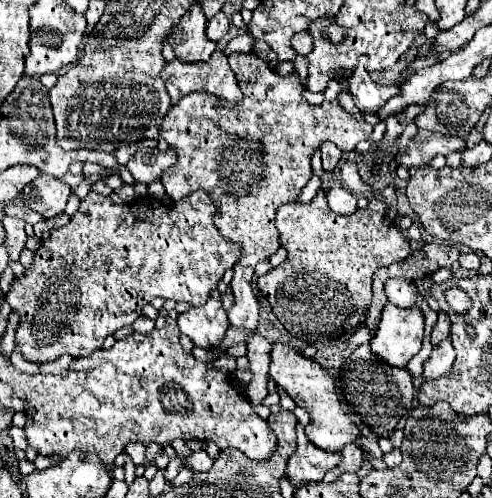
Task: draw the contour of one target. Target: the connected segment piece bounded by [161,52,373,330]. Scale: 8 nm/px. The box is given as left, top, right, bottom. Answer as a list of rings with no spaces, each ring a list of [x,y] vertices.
[[[255,52],[249,54],[231,54],[229,56],[231,70],[239,78],[239,88],[243,92],[241,104],[235,108],[217,108],[215,96],[211,94],[187,94],[181,98],[181,102],[167,112],[161,124],[161,138],[177,152],[177,162],[165,170],[161,176],[161,182],[165,186],[165,192],[174,202],[188,196],[192,192],[202,189],[213,198],[217,212],[213,216],[213,222],[221,234],[225,234],[227,240],[241,242],[243,256],[241,262],[235,266],[235,278],[231,282],[231,290],[235,296],[235,304],[229,312],[229,322],[237,328],[255,330],[257,328],[257,314],[259,314],[259,300],[253,294],[253,274],[255,264],[261,260],[269,260],[271,254],[275,254],[279,244],[279,232],[275,228],[275,212],[281,204],[293,202],[297,194],[303,190],[303,186],[311,178],[311,158],[313,152],[323,142],[333,142],[343,152],[355,150],[357,142],[369,140],[373,126],[367,122],[355,120],[349,112],[345,112],[337,100],[323,102],[319,106],[311,106],[301,90],[301,82],[297,74],[289,76],[277,76],[275,70],[269,68],[267,62],[263,62]]]

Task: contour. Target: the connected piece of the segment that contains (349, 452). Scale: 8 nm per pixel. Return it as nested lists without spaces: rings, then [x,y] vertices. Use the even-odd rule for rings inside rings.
[[[349,444],[349,446],[343,448],[341,454],[343,454],[341,464],[335,466],[333,470],[329,470],[329,472],[325,474],[325,478],[323,478],[323,482],[333,482],[333,478],[341,476],[343,472],[357,472],[357,470],[359,470],[359,466],[361,466],[361,462],[363,462],[363,454],[361,454],[361,450],[359,450],[357,446]]]

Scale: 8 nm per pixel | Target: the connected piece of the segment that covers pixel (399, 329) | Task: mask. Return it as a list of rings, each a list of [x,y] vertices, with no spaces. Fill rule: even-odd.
[[[387,304],[375,338],[369,342],[373,356],[393,368],[405,368],[421,350],[423,312],[419,308],[399,308]]]

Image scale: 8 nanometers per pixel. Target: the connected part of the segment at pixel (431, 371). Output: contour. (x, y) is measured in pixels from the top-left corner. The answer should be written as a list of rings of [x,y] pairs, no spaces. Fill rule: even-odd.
[[[445,338],[437,348],[433,348],[431,358],[425,362],[423,378],[425,380],[437,380],[437,378],[449,374],[453,362],[455,362],[455,350],[451,344],[451,338]]]

